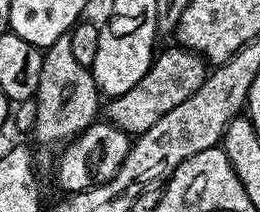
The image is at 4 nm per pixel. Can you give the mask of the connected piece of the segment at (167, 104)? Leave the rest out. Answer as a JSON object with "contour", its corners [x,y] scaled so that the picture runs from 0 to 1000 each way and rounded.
{"contour":[[[677,208],[662,217],[596,269],[569,349],[508,406],[508,425],[477,425],[477,443],[435,458],[412,486],[423,491],[412,509],[404,495],[404,561],[504,651],[573,613],[631,538],[738,453],[796,368],[800,321],[769,259]]]}

